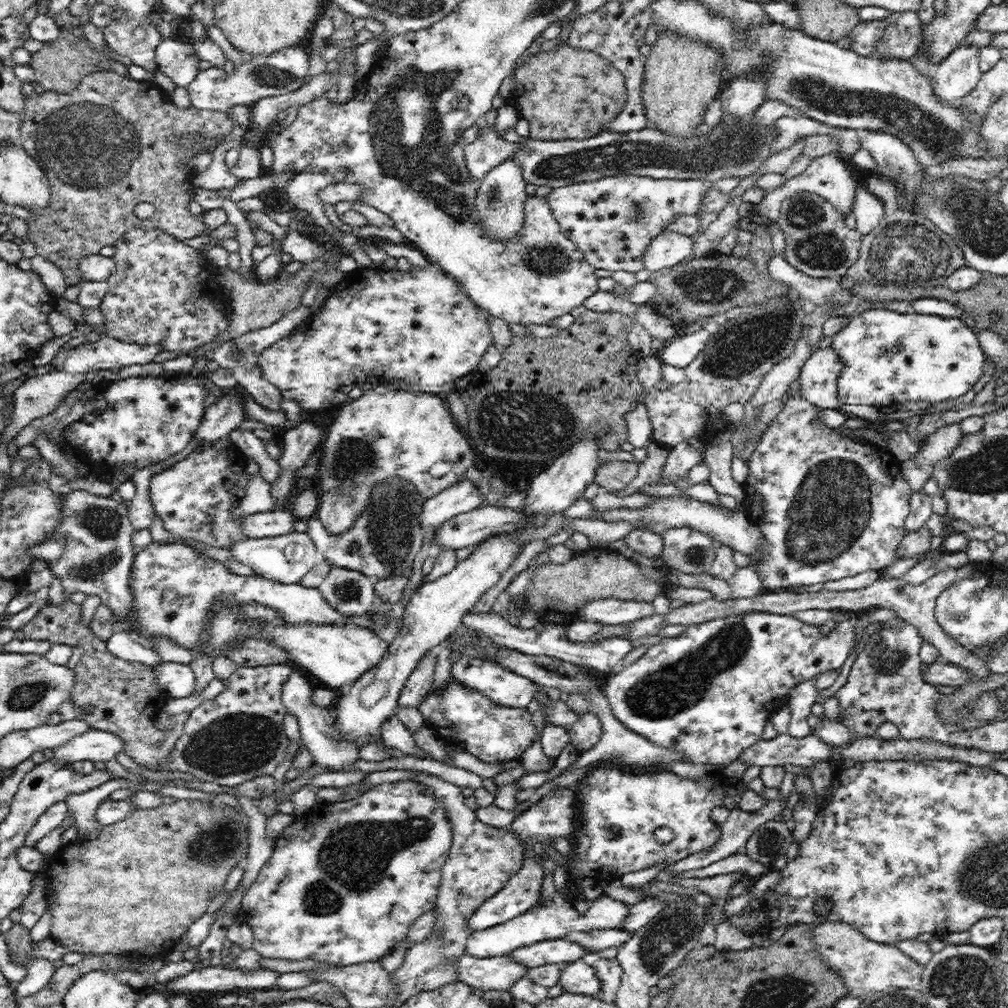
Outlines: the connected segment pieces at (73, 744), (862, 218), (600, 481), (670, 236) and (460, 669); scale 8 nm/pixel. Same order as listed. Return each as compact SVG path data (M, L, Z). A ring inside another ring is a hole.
M90 728L72 737L67 743L53 748L50 759L72 765L80 760L106 762L119 752L124 752L123 748L124 743L115 734Z
M860 182L855 190L853 213L856 216L857 231L867 235L880 224L881 220L884 220L884 203Z
M618 458L606 461L596 470L594 482L602 491L617 493L625 489L638 476L638 466L639 463L636 460L628 462Z
M668 228L662 231L645 252L645 268L650 272L673 267L687 256L692 257L694 238Z
M461 655L461 659L453 664L451 676L456 682L471 690L478 691L480 695L487 696L495 706L506 708L524 708L533 699L539 685L529 678L520 676L510 669L494 661L478 657Z

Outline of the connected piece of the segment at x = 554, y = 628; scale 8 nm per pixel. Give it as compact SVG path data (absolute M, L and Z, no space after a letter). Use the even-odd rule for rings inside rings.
M468 611L461 618L462 626L467 626L474 633L478 633L478 635L494 641L494 645L500 645L500 647L517 650L522 654L550 656L578 666L589 666L608 674L610 674L610 670L615 670L616 672L618 666L620 666L620 660L633 649L630 640L623 637L604 638L604 640L594 640L594 642L571 642L568 639L565 625L561 624L539 621L531 630L525 630L508 623L506 618L498 615L495 611L486 611L483 613Z

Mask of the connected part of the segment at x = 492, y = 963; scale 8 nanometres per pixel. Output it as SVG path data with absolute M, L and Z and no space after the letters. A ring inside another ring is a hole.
M465 952L458 959L457 968L460 982L484 991L509 991L529 972L527 966L518 963L512 955L480 958L467 955Z

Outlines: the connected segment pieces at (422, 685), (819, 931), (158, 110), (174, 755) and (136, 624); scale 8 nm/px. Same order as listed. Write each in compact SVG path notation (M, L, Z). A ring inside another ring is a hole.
M432 650L420 660L414 672L409 676L406 686L402 689L397 706L414 708L426 700L426 694L430 692L434 680L435 660L436 657Z
M846 923L810 924L814 931L817 951L831 968L838 968L847 989L847 996L866 998L870 992L886 992L891 987L918 988L925 966L910 958L896 945L870 940L856 927Z
M110 70L99 71L91 73L86 76L80 85L72 90L70 93L58 93L52 90L42 92L42 94L31 93L25 98L24 112L21 124L21 138L20 146L25 149L25 152L32 156L37 164L42 167L42 170L46 173L46 178L49 179L49 185L51 188L50 200L45 207L32 210L35 219L28 223L29 229L27 231L26 238L34 243L36 247L37 254L46 257L50 262L54 262L58 268L63 272L67 286L74 286L77 283L82 283L84 280L82 278L80 262L85 256L98 254L100 248L104 246L113 246L119 237L124 236L126 232L134 227L154 227L165 229L166 232L177 237L178 240L190 240L195 236L200 236L204 230L204 221L202 221L201 215L194 215L188 209L189 194L188 189L192 186L190 183L191 175L185 172L185 165L188 160L192 160L200 149L180 149L178 147L177 138L189 134L200 134L206 135L206 137L224 137L232 130L234 130L233 120L227 118L223 112L218 112L214 110L198 110L196 107L189 106L187 108L178 108L170 99L170 94L166 93L160 86L156 85L153 81L136 81L131 80L128 76L122 77L118 76L116 72L111 72ZM140 202L150 202L154 204L155 213L144 222L136 217L134 213L134 208L136 204Z
M291 663L238 667L215 698L203 700L189 712L182 734L166 761L155 770L190 772L198 780L236 787L250 777L271 775L284 760L290 741L284 730L282 691L289 682Z
M76 490L72 494L70 494L69 499L65 500L65 519L61 521L61 526L57 529L54 536L50 539L56 538L60 539L60 541L64 541L64 552L63 556L56 563L48 563L49 568L52 570L53 576L56 576L60 579L60 582L63 584L63 594L66 596L71 596L75 592L84 592L87 594L96 594L100 596L100 602L108 606L111 609L113 615L117 620L118 630L122 632L129 632L134 638L138 638L139 640L146 646L152 649L155 649L162 661L165 662L179 662L184 664L190 664L192 660L194 660L194 651L192 649L188 649L186 647L182 647L182 645L178 645L174 640L171 640L168 636L162 636L161 633L145 633L144 625L140 624L140 617L136 616L136 600L134 600L133 588L130 587L131 582L131 569L133 561L135 560L135 555L132 552L133 546L132 541L130 541L132 534L134 532L134 528L132 527L131 521L129 520L128 510L123 504L118 504L116 500L112 500L112 498L102 498L100 496L94 496L85 492L84 490Z

